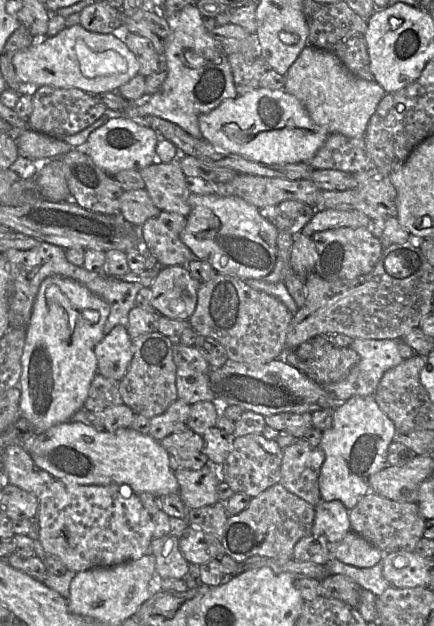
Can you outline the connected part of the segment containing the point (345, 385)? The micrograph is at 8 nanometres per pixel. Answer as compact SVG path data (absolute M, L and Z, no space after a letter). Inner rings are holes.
M355 338L350 347L359 354L360 362L344 380L324 386L335 403L353 396L374 396L383 375L404 360L398 341Z

